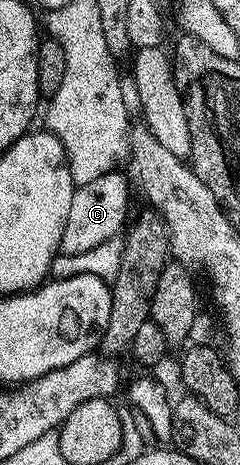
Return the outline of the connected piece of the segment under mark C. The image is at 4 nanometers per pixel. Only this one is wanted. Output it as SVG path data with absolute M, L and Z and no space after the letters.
M118 170L102 174L95 181L77 185L59 251L66 256L75 256L95 249L102 242L115 239L123 231L122 224L128 208L128 186L130 182L127 175Z

